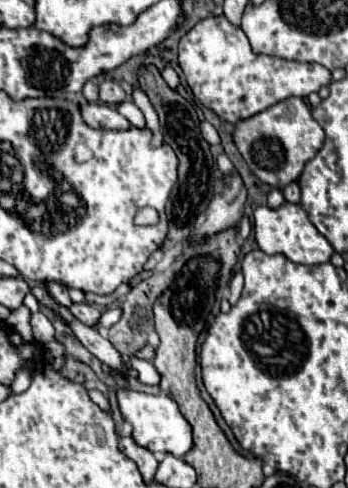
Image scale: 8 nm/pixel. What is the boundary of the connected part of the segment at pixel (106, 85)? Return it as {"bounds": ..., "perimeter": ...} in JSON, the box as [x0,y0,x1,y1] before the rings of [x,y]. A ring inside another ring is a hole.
{"bounds":[100,80,126,106],"perimeter":[[[104,80],[100,82],[100,102],[104,104],[110,104],[110,106],[118,106],[120,102],[126,100],[126,94],[124,90],[120,88],[118,82],[114,80]]]}

